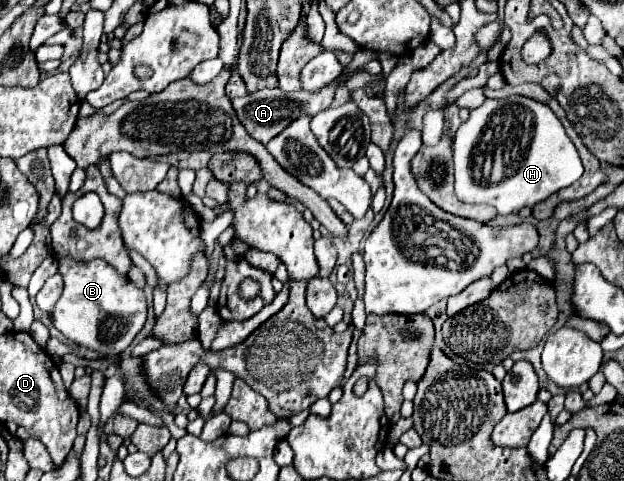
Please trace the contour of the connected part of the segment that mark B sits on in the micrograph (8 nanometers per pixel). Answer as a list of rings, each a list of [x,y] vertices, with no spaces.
[[[65,258],[59,260],[59,272],[65,288],[51,312],[55,328],[77,346],[99,354],[121,354],[145,324],[147,302],[143,290],[135,288],[127,276],[121,276],[103,260],[73,262]]]

